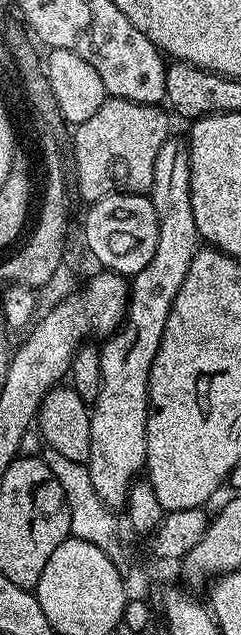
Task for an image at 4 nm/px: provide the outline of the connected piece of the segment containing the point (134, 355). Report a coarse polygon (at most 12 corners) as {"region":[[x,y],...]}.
{"region":[[186,138],[157,153],[157,249],[100,350],[86,467],[110,509],[147,466],[149,373],[201,240]]}

